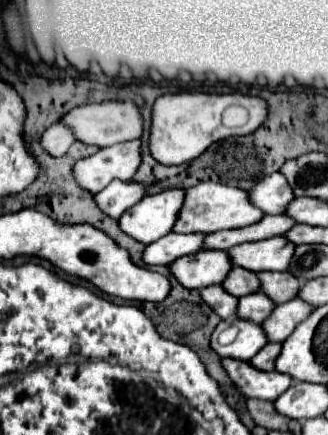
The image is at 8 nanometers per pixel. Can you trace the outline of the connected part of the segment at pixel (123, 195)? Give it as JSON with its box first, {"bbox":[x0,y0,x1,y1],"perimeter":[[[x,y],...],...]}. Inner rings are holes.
{"bbox":[96,180,146,218],"perimeter":[[[114,180],[110,182],[102,192],[96,194],[96,204],[100,204],[100,210],[106,212],[112,218],[120,218],[126,208],[132,208],[146,196],[146,184],[136,180]]]}

